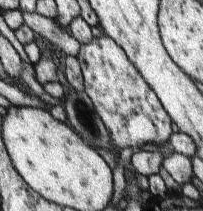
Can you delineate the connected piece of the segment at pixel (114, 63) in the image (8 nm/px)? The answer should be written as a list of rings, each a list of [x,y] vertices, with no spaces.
[[[105,34],[93,37],[90,43],[80,45],[77,59],[83,74],[85,93],[106,125],[112,145],[116,145],[119,151],[126,147],[138,150],[148,143],[162,145],[172,138],[172,117],[116,40]]]

